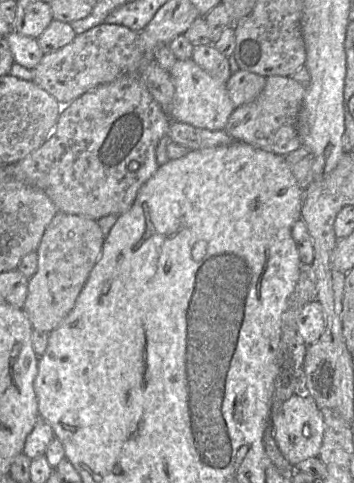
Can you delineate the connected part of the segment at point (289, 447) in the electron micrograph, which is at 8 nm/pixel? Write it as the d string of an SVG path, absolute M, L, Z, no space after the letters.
M297 393L284 401L272 414L271 426L279 451L292 467L305 459L318 457L324 434L324 420L320 409L309 395Z

